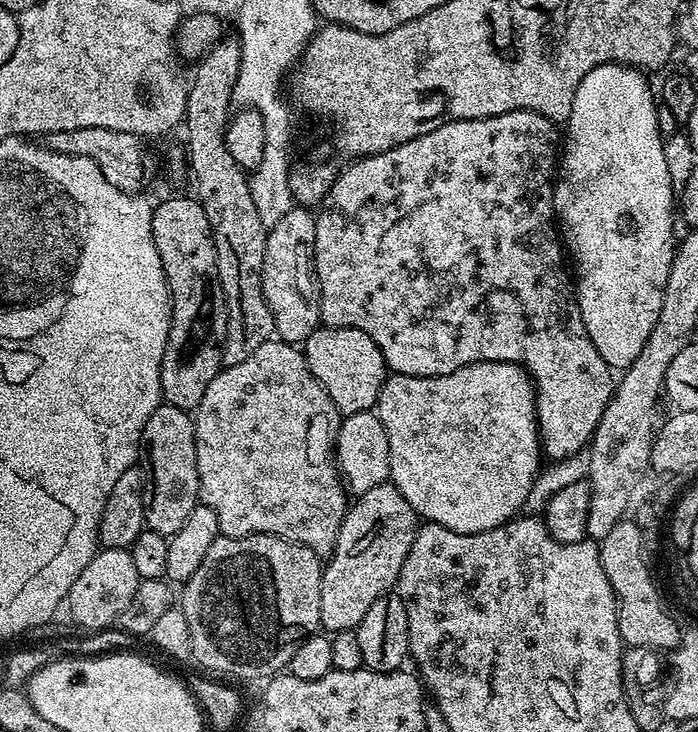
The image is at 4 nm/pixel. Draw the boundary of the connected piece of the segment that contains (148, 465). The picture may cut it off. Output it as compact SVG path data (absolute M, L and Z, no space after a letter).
M161 402L150 414L150 422L140 430L144 469L144 523L151 531L173 536L200 499L196 461L196 425L187 411Z

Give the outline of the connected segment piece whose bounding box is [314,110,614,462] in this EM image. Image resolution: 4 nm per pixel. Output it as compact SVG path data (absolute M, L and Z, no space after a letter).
M514 110L510 114L498 114L490 118L478 118L477 120L455 120L449 124L438 126L438 130L430 130L430 134L422 134L410 142L402 142L385 152L379 152L373 156L362 156L351 161L345 172L341 171L330 190L324 195L323 200L318 205L316 218L316 237L314 238L314 266L316 267L316 280L320 283L320 322L325 328L357 328L362 330L362 334L370 334L374 342L382 350L384 363L388 365L389 373L398 376L441 376L450 374L462 366L470 366L474 362L510 362L519 364L531 375L532 384L536 387L536 424L540 427L540 443L545 457L549 456L549 461L555 462L565 460L574 454L585 451L589 447L594 430L606 410L606 406L612 397L614 387L614 372L608 367L608 363L598 354L594 347L594 342L590 342L590 334L586 334L586 322L582 322L580 307L576 301L576 290L573 277L564 269L566 264L566 252L562 247L561 237L558 235L558 224L554 219L552 211L552 190L554 187L554 173L558 168L558 144L556 148L556 128L553 121L547 120L542 114L537 112L527 112L527 110Z

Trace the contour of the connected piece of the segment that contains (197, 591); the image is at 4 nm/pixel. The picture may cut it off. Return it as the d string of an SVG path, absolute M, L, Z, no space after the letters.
M258 534L257 536L219 536L214 542L214 546L210 546L209 552L206 553L206 558L202 558L202 566L198 566L198 570L194 570L194 574L189 580L183 581L184 597L181 600L179 597L178 600L179 607L183 608L186 614L186 622L190 626L190 642L192 643L191 659L193 661L197 660L202 667L209 668L212 671L209 673L219 674L224 678L237 676L240 680L262 679L261 681L263 681L265 678L271 678L281 670L287 669L296 647L307 636L313 635L320 628L323 573L321 557L316 556L314 550L310 550L298 542L290 542L289 540L283 540L277 536L267 536L266 534Z

